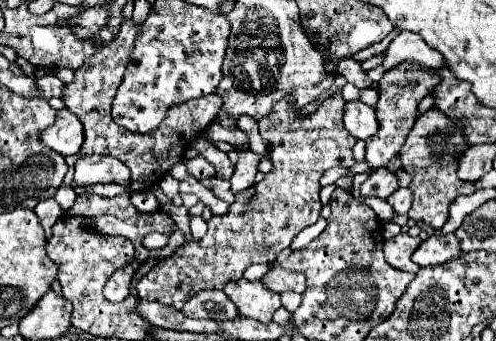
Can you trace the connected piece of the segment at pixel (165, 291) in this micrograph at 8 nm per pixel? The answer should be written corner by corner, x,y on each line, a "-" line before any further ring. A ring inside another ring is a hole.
333,92
323,100
315,112
301,116
291,108
289,98
281,98
267,118
257,124
265,126
265,140
269,142
269,158
273,162
271,174
261,182
235,194
235,202
223,216
211,216
207,234
201,240
189,240
171,256
159,260
137,284
141,300
169,304
177,310
199,290
223,288
231,280
239,280
249,264
273,264
277,254
289,248
291,240
321,216
321,176
331,166
351,168
355,164
355,138
343,126
343,94

